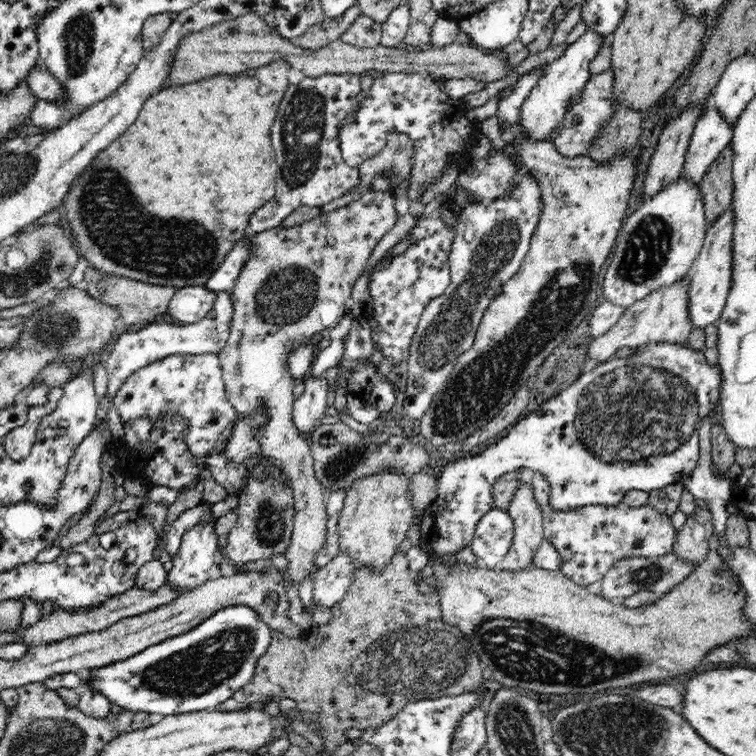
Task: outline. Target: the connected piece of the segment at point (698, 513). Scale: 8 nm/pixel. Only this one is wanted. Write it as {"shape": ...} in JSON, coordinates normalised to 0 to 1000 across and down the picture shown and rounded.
{"shape":[[[921,671],[896,704],[892,734],[915,745],[915,749],[925,747],[937,735],[937,714],[943,704],[940,677]]]}

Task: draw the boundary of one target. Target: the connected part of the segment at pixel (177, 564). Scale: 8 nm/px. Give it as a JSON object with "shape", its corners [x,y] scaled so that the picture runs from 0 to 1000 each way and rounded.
{"shape":[[[272,689],[246,702],[241,710],[237,729],[228,738],[228,753],[220,757],[217,774],[222,774],[235,787],[241,787],[266,776],[274,767],[291,763],[291,757],[286,757],[287,741],[283,737],[288,725],[288,709],[283,702],[283,693]]]}

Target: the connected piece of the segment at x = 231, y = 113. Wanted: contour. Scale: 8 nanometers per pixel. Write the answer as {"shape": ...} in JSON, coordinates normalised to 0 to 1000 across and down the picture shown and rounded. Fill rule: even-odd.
{"shape":[[[368,77],[362,82],[349,85],[340,91],[331,91],[311,99],[283,99],[274,104],[238,114],[228,112],[198,127],[184,148],[180,161],[173,164],[172,169],[168,169],[167,175],[161,176],[161,180],[157,180],[151,190],[146,190],[143,196],[130,202],[122,217],[97,238],[87,262],[83,263],[85,292],[90,306],[95,306],[102,315],[107,339],[135,362],[156,364],[172,370],[212,378],[228,378],[234,382],[251,377],[270,380],[272,370],[286,360],[286,354],[294,349],[302,333],[328,306],[331,286],[364,258],[366,218],[362,209],[357,169],[360,169],[364,153],[368,151],[369,138],[382,115],[381,95],[384,91],[384,83],[377,77]],[[267,302],[280,312],[267,310],[270,312],[267,317],[262,317],[262,315],[257,317],[254,310],[249,310],[249,307],[267,307]]]}

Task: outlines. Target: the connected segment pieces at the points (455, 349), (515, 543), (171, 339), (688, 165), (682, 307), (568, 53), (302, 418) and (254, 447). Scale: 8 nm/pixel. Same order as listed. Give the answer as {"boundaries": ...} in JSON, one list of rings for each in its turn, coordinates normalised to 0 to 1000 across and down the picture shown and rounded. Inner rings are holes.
{"boundaries":[[[[704,231],[690,233],[673,261],[626,269],[608,276],[603,312],[594,336],[597,374],[561,409],[537,476],[537,556],[552,561],[561,553],[577,521],[593,507],[606,474],[624,460],[640,410],[664,386],[669,372],[685,360],[717,276],[714,245]]],[[[689,630],[689,638],[681,653],[677,655],[677,661],[669,672],[669,677],[677,684],[677,693],[680,694],[680,706],[677,712],[677,720],[675,725],[663,741],[667,754],[688,754],[688,751],[696,751],[696,749],[704,749],[704,735],[706,730],[712,728],[712,724],[718,716],[718,683],[716,679],[714,668],[706,656],[706,644],[704,644],[704,636],[692,635]]],[[[287,386],[286,399],[276,415],[254,429],[237,427],[218,419],[212,425],[198,426],[183,438],[159,437],[151,448],[151,460],[148,460],[139,483],[143,512],[138,525],[143,525],[143,529],[151,534],[152,524],[177,492],[183,492],[214,474],[229,470],[291,468],[302,451],[306,423],[307,396],[304,396],[304,388]]],[[[939,139],[921,160],[899,234],[926,249],[939,220],[964,192],[970,172]]],[[[907,370],[893,373],[885,380],[876,380],[861,386],[854,394],[833,403],[817,426],[802,442],[796,442],[778,460],[776,475],[786,476],[788,484],[802,481],[807,476],[817,476],[817,466],[824,460],[849,463],[862,455],[894,455],[909,458],[910,446],[915,439],[915,427],[910,417],[910,390]]],[[[778,40],[759,58],[749,62],[743,74],[724,86],[721,99],[712,106],[689,144],[689,164],[702,183],[714,185],[728,183],[730,172],[738,167],[738,159],[743,159],[749,148],[751,132],[759,124],[765,124],[767,116],[774,116],[774,110],[780,102],[778,98],[780,83],[800,58],[802,49],[798,45]]],[[[403,500],[405,515],[397,529],[388,537],[388,561],[397,578],[407,581],[415,566],[423,561],[433,541],[431,525],[435,520],[435,509],[430,500],[426,503],[407,503]]],[[[348,548],[316,553],[308,563],[310,569],[303,578],[302,589],[298,590],[298,604],[315,614],[321,614],[328,603],[336,603],[336,601],[344,604],[344,589],[336,577],[339,577],[339,569],[352,558],[353,552]]]]}

